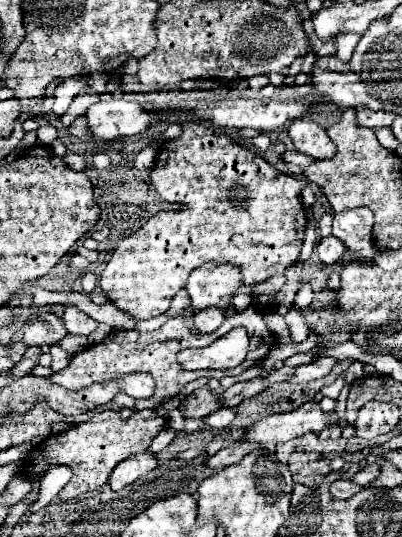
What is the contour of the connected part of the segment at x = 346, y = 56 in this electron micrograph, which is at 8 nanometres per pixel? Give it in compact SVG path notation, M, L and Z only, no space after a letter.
M342 33L337 35L337 52L334 56L341 60L349 61L360 38L360 35L354 33Z

